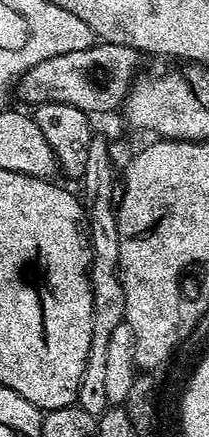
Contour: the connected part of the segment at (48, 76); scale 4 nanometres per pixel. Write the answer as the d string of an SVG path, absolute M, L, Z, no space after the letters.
M108 41L90 45L81 51L53 55L53 59L45 59L45 63L29 67L19 76L17 97L19 93L20 99L24 101L22 104L28 105L27 107L61 103L77 107L88 115L111 113L114 109L116 112L131 89L139 60L141 60L139 50Z

